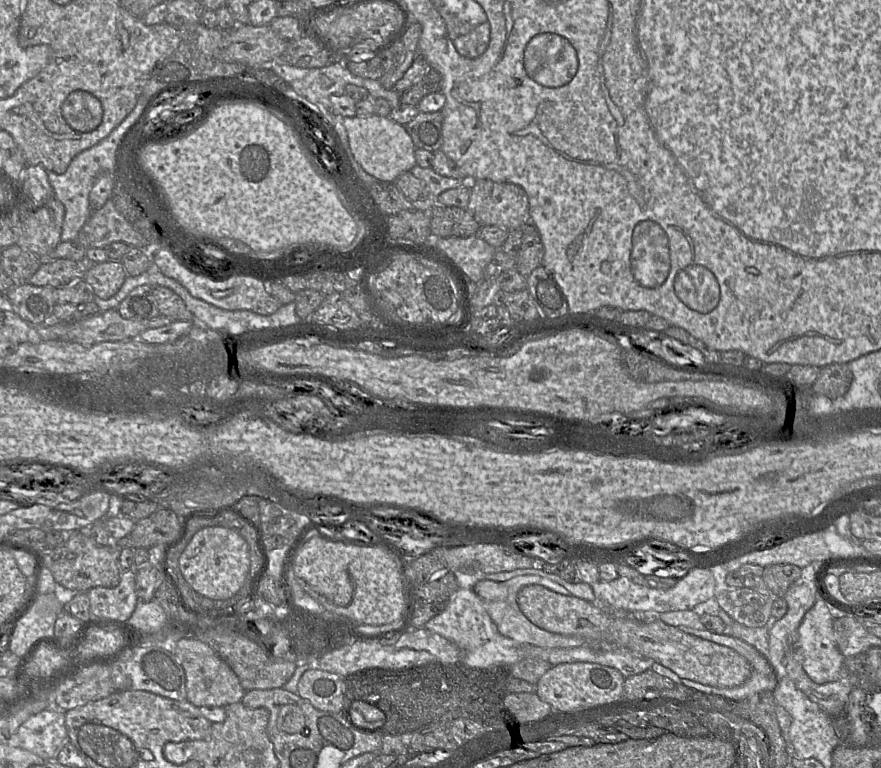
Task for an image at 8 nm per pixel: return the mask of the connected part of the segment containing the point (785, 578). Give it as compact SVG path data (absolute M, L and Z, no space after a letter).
M745 564L738 569L738 574L762 575L768 589L776 597L784 597L789 587L800 577L801 568L792 564L773 564L761 567L757 564Z

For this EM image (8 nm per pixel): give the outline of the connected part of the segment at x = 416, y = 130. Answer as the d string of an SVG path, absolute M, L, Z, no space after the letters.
M419 112L410 122L404 125L415 148L435 152L441 150L443 114L437 112Z

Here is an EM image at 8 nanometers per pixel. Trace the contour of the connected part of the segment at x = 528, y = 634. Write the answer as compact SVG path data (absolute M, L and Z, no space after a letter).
M520 575L502 582L492 580L481 580L474 585L473 590L485 603L485 609L488 612L494 624L496 625L496 628L498 629L499 633L505 637L508 637L519 643L529 643L531 645L535 645L542 648L579 647L587 643L587 640L583 637L574 637L558 633L552 633L543 630L531 623L520 611L519 606L517 604L518 592L523 587L528 585L540 585L558 594L572 595L580 599L586 600L588 602L593 602L595 600L595 595L592 588L570 587L569 589L568 587L563 587L560 584L548 578L536 575Z

